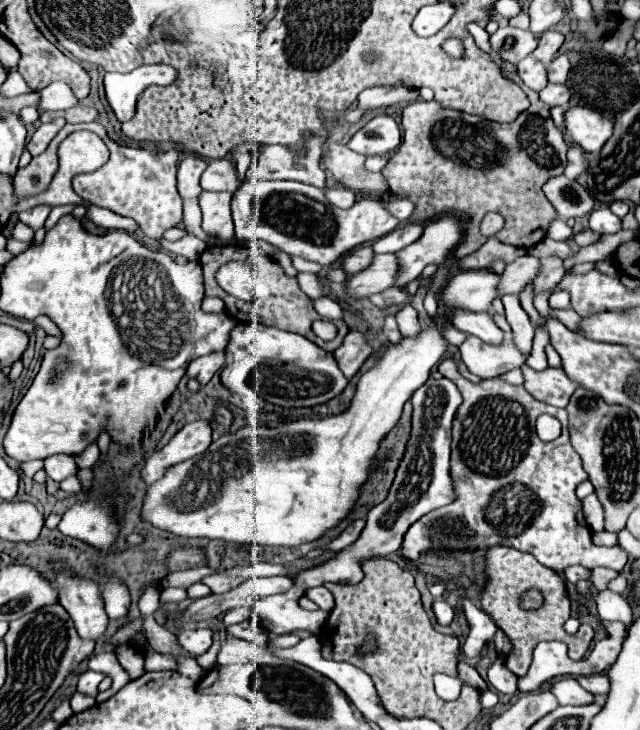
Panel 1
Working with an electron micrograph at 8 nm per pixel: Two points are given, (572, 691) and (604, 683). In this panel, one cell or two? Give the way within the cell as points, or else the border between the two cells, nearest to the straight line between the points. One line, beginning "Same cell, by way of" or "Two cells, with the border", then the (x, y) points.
Two cells, with the border (577, 679), (578, 682), (589, 693), (595, 695)

